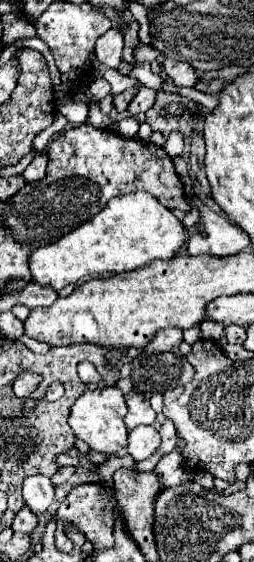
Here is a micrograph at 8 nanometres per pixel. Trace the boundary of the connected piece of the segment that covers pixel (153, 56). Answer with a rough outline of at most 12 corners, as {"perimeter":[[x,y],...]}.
{"perimeter":[[139,44],[135,58],[137,64],[149,62],[155,70],[159,68],[157,56],[149,46]]}

